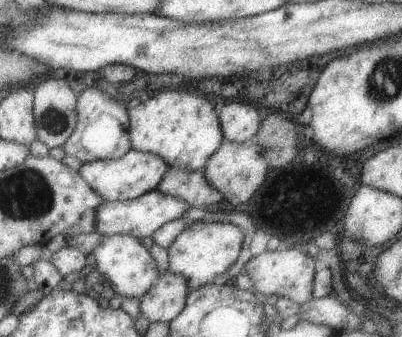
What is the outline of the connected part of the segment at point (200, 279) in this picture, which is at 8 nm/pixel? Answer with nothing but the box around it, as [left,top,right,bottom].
[168,220,245,291]

